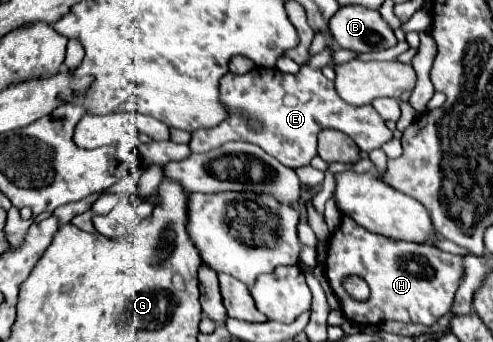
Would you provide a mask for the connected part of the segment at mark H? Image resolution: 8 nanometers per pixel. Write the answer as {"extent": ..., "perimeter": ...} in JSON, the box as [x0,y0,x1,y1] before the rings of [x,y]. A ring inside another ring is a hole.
{"extent":[325,215,465,325],"perimeter":[[[343,215],[337,231],[329,237],[325,259],[327,281],[341,303],[343,315],[359,325],[381,325],[385,321],[405,321],[433,325],[445,315],[461,285],[465,267],[461,255],[445,253],[437,247],[417,245],[407,241],[387,239],[357,225],[349,215]],[[345,275],[359,275],[367,281],[371,297],[367,301],[351,299],[341,281]]]}

